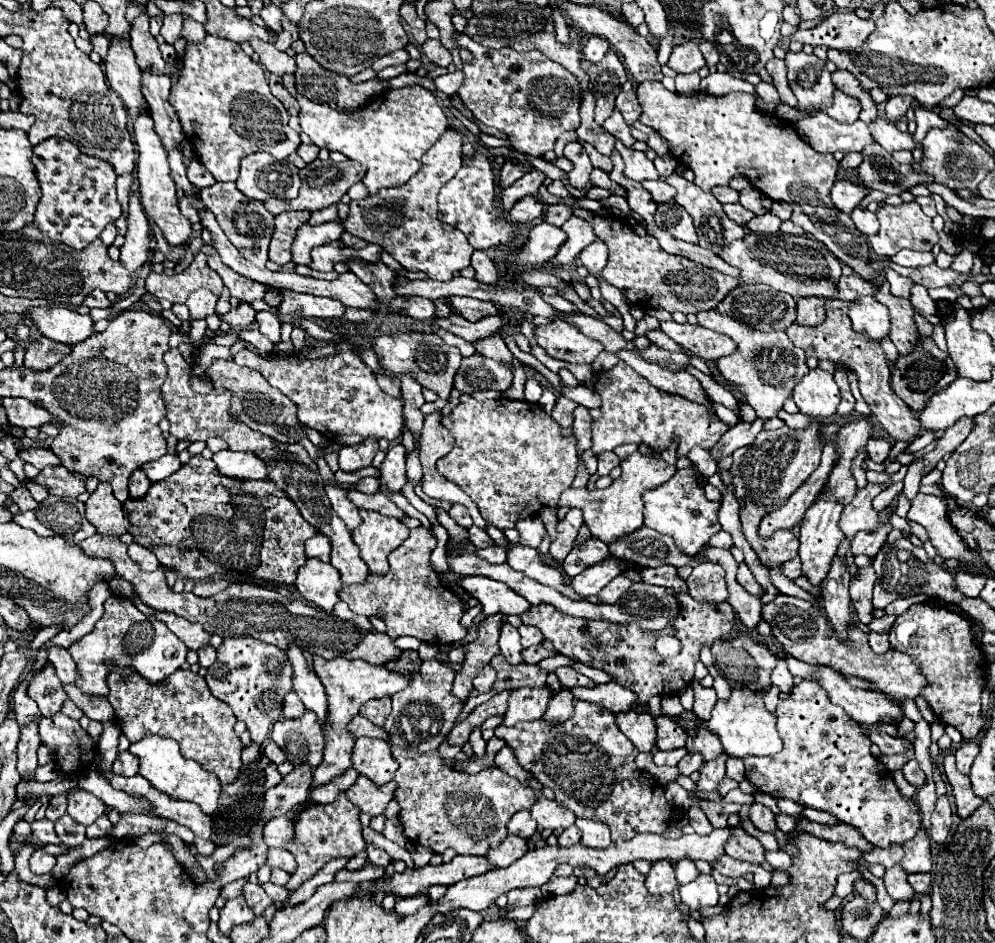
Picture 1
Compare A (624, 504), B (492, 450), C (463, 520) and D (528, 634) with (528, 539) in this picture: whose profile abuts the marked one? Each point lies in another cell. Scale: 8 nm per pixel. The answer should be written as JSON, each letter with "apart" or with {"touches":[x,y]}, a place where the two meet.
{"A":"apart","B":{"touches":[525,517]},"C":"apart","D":"apart"}

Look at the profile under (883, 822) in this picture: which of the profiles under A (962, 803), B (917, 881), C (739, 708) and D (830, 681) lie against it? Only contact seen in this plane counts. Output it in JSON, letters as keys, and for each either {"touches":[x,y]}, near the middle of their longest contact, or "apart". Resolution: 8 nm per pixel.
{"A":"apart","B":"apart","C":{"touches":[779,736]},"D":{"touches":[821,687]}}

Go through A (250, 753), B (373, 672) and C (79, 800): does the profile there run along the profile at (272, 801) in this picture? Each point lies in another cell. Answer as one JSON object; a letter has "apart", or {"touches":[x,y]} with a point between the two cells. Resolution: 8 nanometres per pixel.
{"A":"apart","B":{"touches":[312,777]},"C":"apart"}

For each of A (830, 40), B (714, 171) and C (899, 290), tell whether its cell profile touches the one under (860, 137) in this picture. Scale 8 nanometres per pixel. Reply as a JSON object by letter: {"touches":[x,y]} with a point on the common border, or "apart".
{"A":"apart","B":{"touches":[807,143]},"C":"apart"}

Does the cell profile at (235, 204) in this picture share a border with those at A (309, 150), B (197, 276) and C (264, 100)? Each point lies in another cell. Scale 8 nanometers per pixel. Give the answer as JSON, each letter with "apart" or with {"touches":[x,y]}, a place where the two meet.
{"A":"apart","B":"apart","C":{"touches":[225,181]}}

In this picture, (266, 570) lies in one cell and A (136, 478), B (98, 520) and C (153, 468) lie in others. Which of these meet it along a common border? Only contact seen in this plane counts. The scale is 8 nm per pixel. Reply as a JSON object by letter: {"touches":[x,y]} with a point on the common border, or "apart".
{"A":{"touches":[143,495]},"B":{"touches":[125,517]},"C":{"touches":[169,475]}}

